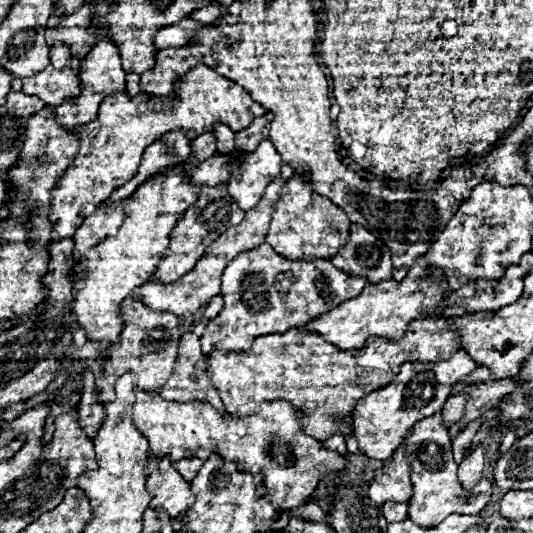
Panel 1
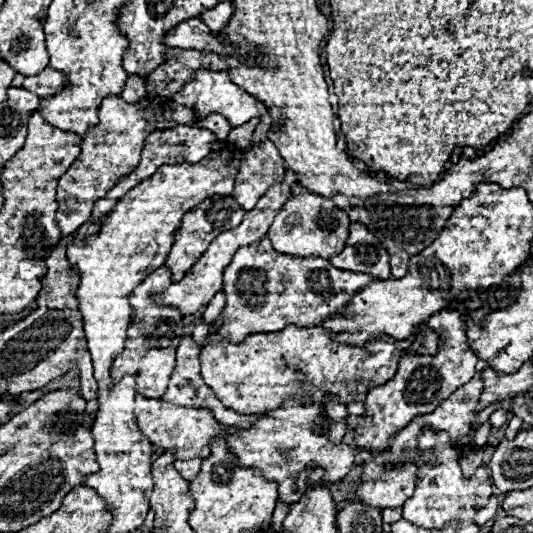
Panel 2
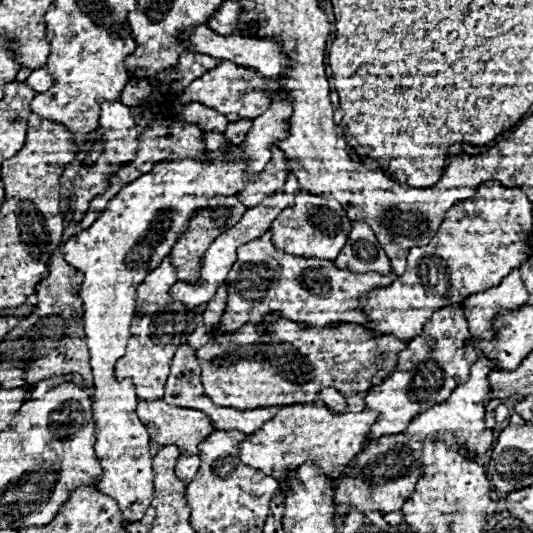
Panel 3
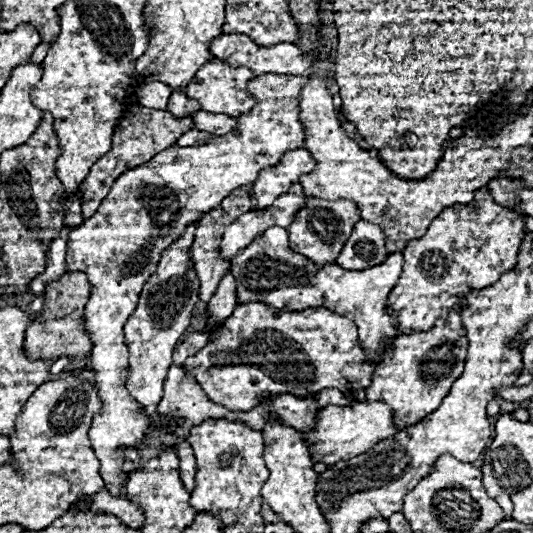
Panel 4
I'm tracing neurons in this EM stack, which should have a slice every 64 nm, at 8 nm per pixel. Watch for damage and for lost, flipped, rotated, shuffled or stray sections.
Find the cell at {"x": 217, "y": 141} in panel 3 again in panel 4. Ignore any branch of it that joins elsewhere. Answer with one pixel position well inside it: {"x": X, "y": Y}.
{"x": 193, "y": 137}

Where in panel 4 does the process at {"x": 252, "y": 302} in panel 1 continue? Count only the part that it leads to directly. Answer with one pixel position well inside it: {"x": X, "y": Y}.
{"x": 265, "y": 271}

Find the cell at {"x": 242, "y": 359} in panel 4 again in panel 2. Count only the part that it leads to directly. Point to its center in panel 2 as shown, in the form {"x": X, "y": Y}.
{"x": 303, "y": 364}

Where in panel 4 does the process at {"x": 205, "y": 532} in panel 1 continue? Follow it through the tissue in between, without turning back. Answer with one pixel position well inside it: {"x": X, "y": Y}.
{"x": 230, "y": 470}

